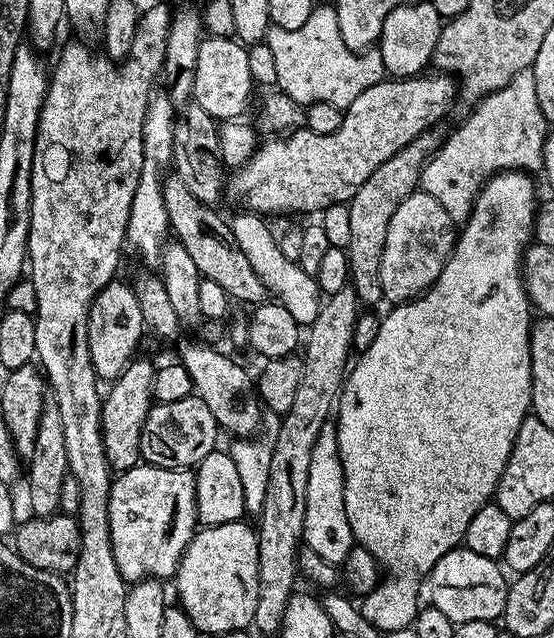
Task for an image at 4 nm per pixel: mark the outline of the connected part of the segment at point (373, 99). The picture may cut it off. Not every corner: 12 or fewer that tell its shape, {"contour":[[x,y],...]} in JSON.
{"contour":[[384,77],[333,133],[255,148],[225,195],[264,217],[348,204],[457,99]]}

